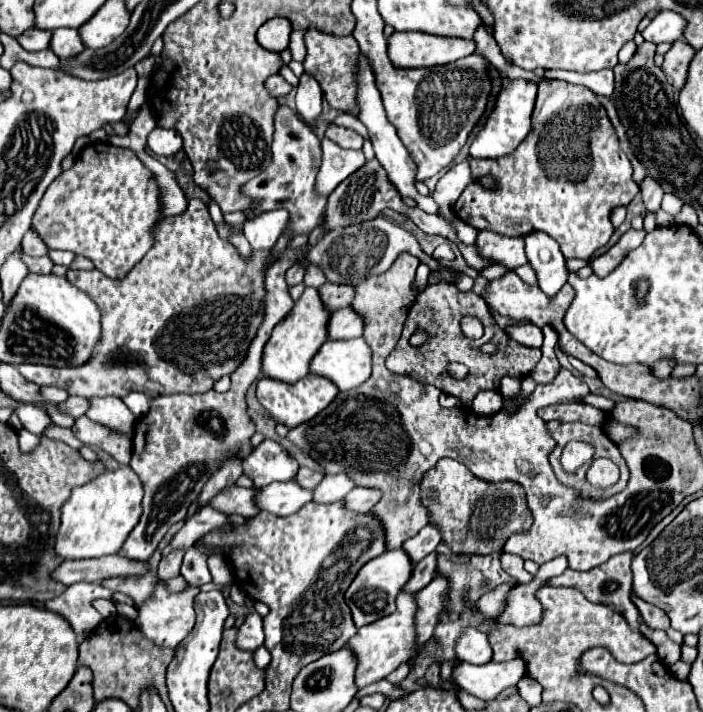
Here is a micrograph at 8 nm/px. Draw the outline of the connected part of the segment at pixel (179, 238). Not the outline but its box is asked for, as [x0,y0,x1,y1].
[18,199,270,397]

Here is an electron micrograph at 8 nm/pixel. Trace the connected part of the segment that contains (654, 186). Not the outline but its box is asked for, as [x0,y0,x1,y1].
[640,177,664,213]

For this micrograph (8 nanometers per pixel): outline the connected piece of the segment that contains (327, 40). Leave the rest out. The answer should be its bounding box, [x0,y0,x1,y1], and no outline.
[304,29,360,115]

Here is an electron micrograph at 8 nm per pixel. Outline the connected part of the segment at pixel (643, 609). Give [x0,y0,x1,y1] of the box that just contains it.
[634,597,670,631]

